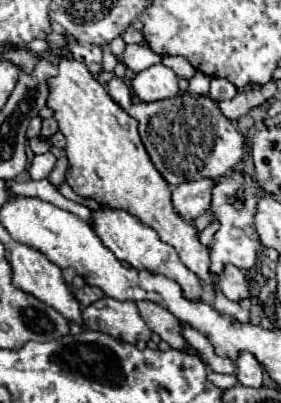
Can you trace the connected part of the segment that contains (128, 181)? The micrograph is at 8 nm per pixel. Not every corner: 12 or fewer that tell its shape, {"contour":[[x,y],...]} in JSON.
{"contour":[[59,54],[47,106],[73,192],[125,210],[209,290],[249,296],[237,268],[209,248],[171,204],[137,120],[87,66]]}

